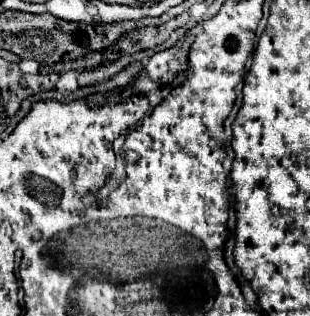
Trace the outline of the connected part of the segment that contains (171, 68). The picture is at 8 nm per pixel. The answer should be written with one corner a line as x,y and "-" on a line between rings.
172,47
153,55
145,66
145,69
151,79
160,86
166,86
172,83
172,72
183,71
183,67
178,64
175,53
180,47

